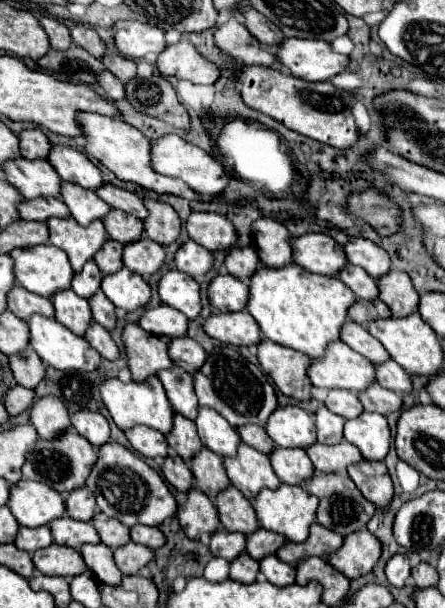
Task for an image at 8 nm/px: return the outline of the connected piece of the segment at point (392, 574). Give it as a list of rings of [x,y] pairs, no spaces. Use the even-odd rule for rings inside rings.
[[[393,556],[387,566],[385,566],[385,574],[387,574],[387,580],[389,584],[397,586],[397,588],[403,588],[407,584],[407,578],[411,576],[411,564],[409,564],[409,558],[407,556]]]

